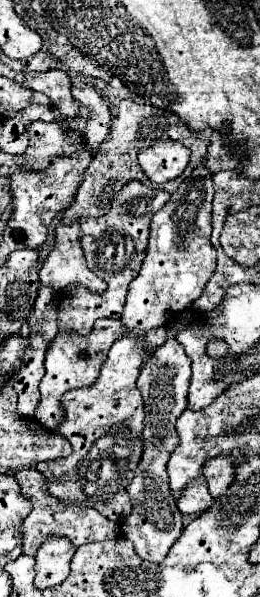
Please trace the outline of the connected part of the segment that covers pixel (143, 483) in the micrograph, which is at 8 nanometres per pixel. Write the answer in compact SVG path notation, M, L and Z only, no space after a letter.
M189 313L181 315L167 325L167 339L159 345L151 357L141 367L141 375L137 379L137 387L143 393L145 401L145 429L143 429L143 457L135 469L135 477L129 485L129 497L133 503L131 515L121 525L121 533L135 547L135 553L151 563L161 563L167 557L171 545L179 539L183 531L183 515L175 505L175 497L169 493L165 463L171 451L177 445L175 421L187 407L187 387L191 379L191 361L183 351L183 345L177 343L175 335L179 335L181 327L187 327Z

